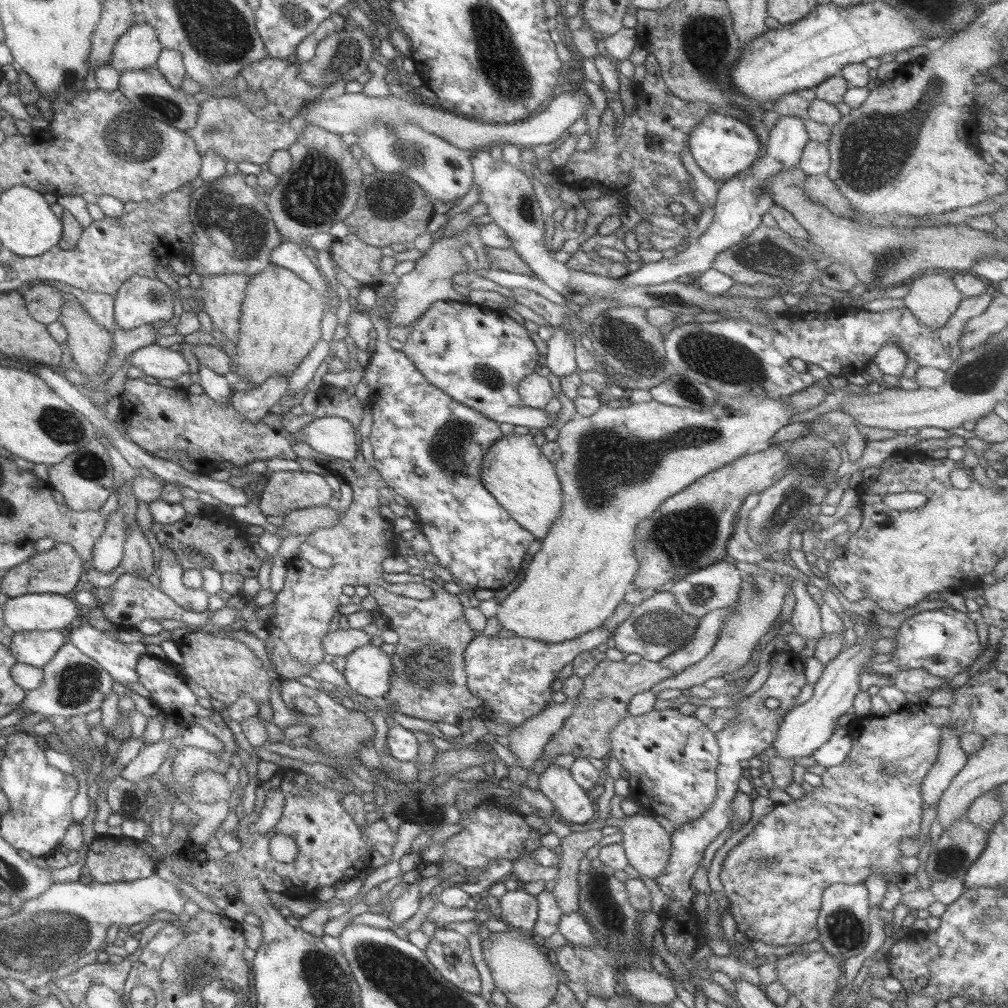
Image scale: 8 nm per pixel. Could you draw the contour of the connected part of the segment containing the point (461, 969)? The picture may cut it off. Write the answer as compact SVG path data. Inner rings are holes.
M438 927L424 952L434 968L448 982L464 992L480 994L481 980L473 963L467 937Z

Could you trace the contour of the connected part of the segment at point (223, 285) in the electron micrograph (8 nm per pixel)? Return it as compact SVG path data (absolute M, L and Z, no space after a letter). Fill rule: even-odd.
M245 274L208 275L201 278L198 293L204 300L203 310L211 318L215 330L235 343L245 290L251 276Z

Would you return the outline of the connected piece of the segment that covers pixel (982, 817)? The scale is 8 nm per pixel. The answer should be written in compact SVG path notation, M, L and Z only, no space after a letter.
M995 788L976 797L965 815L974 826L988 835L1004 813L1005 805L999 799Z

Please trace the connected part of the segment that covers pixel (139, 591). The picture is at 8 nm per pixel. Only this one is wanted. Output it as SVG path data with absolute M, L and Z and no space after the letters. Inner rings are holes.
M124 574L110 586L110 602L104 604L104 615L109 618L114 627L118 628L119 632L136 630L138 625L147 619L159 621L162 618L181 621L188 627L193 626L195 629L201 629L208 624L212 612L208 610L194 613L190 610L184 610L166 597L159 588L154 588L147 580Z

